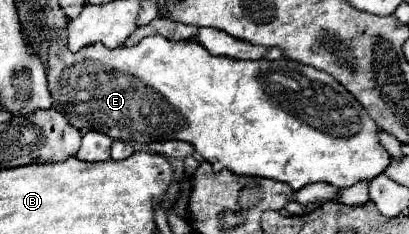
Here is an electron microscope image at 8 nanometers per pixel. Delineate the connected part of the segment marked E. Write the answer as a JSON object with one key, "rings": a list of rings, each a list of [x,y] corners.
{"rings":[[[56,35],[56,39],[50,39],[46,67],[48,67],[46,69],[48,89],[52,93],[52,109],[58,111],[58,113],[64,113],[64,119],[70,121],[70,125],[76,127],[78,131],[100,131],[100,133],[112,137],[114,141],[140,143],[140,145],[148,145],[152,141],[168,141],[168,139],[188,141],[214,167],[214,171],[230,169],[230,171],[234,171],[238,175],[270,177],[270,179],[288,183],[296,191],[302,189],[308,183],[318,183],[318,181],[324,181],[324,183],[330,183],[330,185],[334,185],[338,189],[344,189],[344,187],[350,187],[350,185],[354,185],[354,183],[358,183],[362,179],[366,179],[366,181],[374,179],[390,163],[388,151],[378,143],[376,123],[364,111],[364,107],[360,103],[356,103],[356,99],[336,79],[332,79],[328,73],[324,73],[320,69],[314,69],[314,67],[308,67],[308,65],[300,65],[300,63],[292,61],[290,57],[282,57],[278,61],[268,61],[268,59],[236,61],[236,59],[230,59],[230,57],[216,57],[216,55],[208,53],[208,49],[204,49],[202,45],[196,45],[196,41],[192,41],[192,39],[168,41],[162,35],[146,37],[138,45],[132,45],[132,47],[120,45],[116,49],[108,49],[104,45],[86,45],[78,53],[72,53],[66,47],[66,39],[62,35]]]}

